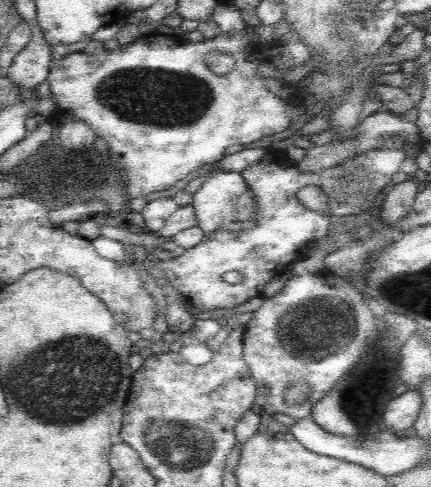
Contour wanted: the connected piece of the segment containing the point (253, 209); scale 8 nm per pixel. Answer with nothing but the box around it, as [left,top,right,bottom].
[191,170,258,235]

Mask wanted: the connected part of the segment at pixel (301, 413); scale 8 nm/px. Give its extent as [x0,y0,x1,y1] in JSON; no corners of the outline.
[242,269,384,420]

